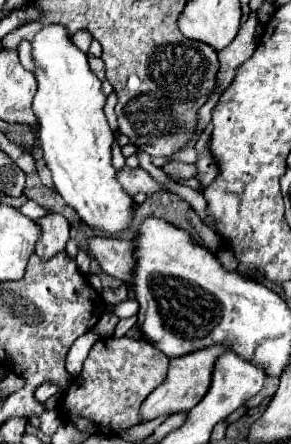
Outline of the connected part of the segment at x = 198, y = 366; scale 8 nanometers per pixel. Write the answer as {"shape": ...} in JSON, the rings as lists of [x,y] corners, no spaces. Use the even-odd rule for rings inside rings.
{"shape":[[[210,346],[210,348],[198,350],[198,352],[190,352],[186,356],[180,356],[180,358],[172,358],[166,380],[142,404],[142,412],[140,412],[142,420],[154,420],[164,414],[190,412],[206,396],[206,392],[210,388],[210,376],[214,370],[214,360],[218,360],[218,356],[222,356],[224,352],[228,352],[226,346]]]}

